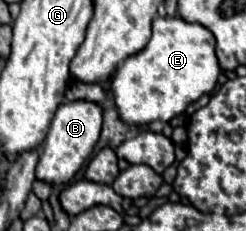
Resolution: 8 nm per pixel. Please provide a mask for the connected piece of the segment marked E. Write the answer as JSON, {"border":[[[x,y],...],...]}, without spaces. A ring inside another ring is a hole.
{"border":[[[155,18],[151,40],[133,58],[127,58],[115,72],[111,94],[119,118],[129,126],[145,126],[153,120],[171,120],[179,116],[199,96],[209,94],[221,74],[213,34],[203,26],[181,22],[177,18]]]}

